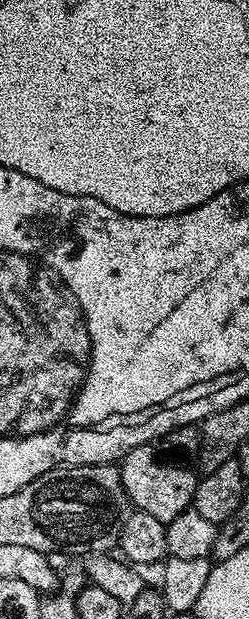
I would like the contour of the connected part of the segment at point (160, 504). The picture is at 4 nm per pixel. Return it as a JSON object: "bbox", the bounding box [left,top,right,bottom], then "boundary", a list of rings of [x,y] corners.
{"bbox":[118,443,199,524],"boundary":[[[154,443],[136,445],[136,449],[129,451],[120,460],[118,472],[126,490],[127,500],[137,510],[150,513],[156,517],[157,521],[168,524],[180,513],[191,510],[194,494],[198,488],[199,476],[193,470],[190,472],[186,467],[177,467],[174,463],[165,463],[161,457],[163,458],[156,450]]]}

